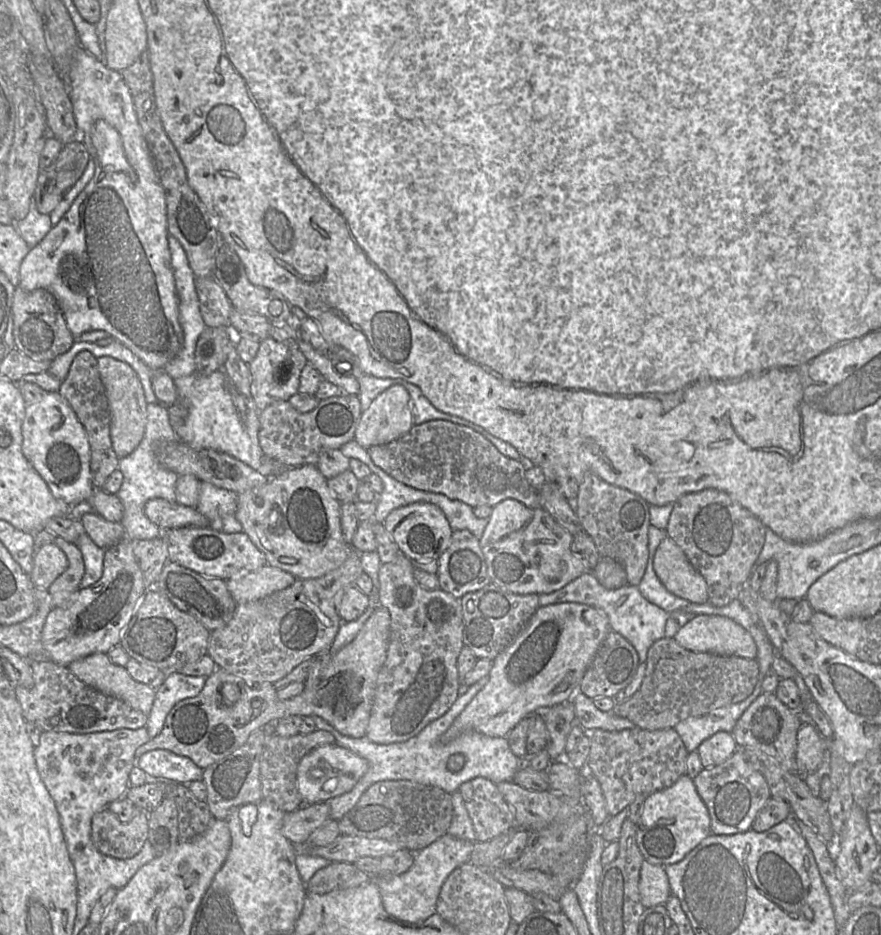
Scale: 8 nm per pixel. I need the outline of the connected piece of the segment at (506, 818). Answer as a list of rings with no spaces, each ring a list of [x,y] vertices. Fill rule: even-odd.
[[[477,777],[466,783],[463,783],[458,790],[463,797],[465,807],[472,820],[476,842],[486,842],[508,830],[518,829],[515,826],[515,818],[510,806],[504,800],[497,785],[492,781]]]

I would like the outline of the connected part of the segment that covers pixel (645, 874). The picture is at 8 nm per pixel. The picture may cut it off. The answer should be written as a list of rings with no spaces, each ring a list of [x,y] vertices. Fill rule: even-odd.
[[[644,859],[640,871],[639,893],[645,908],[666,904],[672,892],[664,866],[651,864]]]

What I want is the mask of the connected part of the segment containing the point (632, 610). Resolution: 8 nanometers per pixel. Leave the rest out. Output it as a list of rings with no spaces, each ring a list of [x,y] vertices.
[[[585,572],[563,588],[550,594],[538,595],[539,607],[560,603],[574,602],[585,604],[603,611],[610,624],[611,631],[619,633],[635,648],[639,662],[646,663],[649,648],[664,638],[665,625],[669,613],[648,602],[639,592],[638,587],[626,585],[619,589],[608,590],[595,578],[592,572]]]

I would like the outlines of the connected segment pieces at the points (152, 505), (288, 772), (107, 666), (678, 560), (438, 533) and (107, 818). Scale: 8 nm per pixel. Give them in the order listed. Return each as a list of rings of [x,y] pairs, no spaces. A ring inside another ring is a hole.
[[[161,498],[147,501],[144,506],[144,513],[151,522],[163,530],[210,526],[210,521],[195,507],[169,502]]]
[[[322,730],[291,737],[281,737],[277,734],[268,736],[260,757],[260,780],[263,799],[272,802],[285,813],[292,812],[302,806],[302,799],[297,788],[297,768],[301,759],[310,751],[335,743],[334,737]]]
[[[94,653],[71,662],[68,669],[86,685],[119,698],[132,708],[149,715],[156,690],[134,680],[127,669],[114,664],[107,653]]]
[[[667,535],[655,551],[653,570],[663,586],[675,596],[696,604],[708,602],[704,578]]]
[[[416,502],[394,509],[383,525],[400,551],[413,562],[437,560],[449,546],[453,532],[442,510],[427,502]]]
[[[135,807],[133,818],[122,823],[108,809],[97,812],[91,822],[91,839],[104,855],[116,859],[129,859],[140,852],[148,839],[148,816]]]

